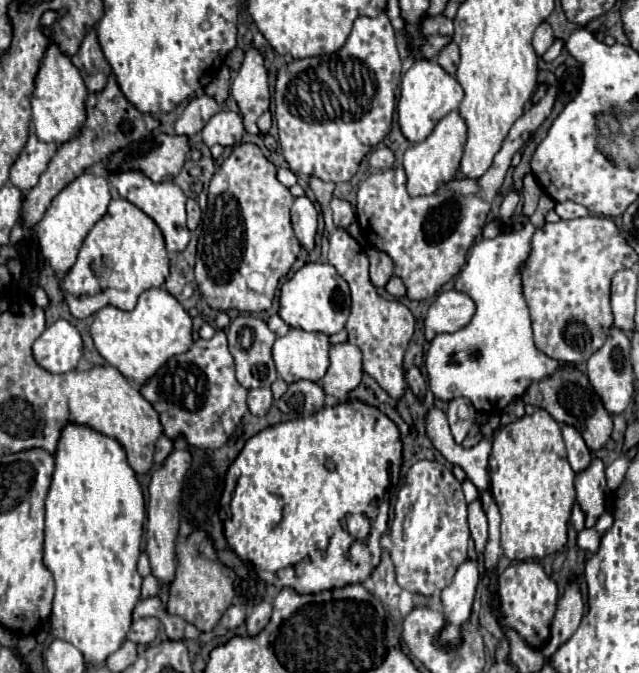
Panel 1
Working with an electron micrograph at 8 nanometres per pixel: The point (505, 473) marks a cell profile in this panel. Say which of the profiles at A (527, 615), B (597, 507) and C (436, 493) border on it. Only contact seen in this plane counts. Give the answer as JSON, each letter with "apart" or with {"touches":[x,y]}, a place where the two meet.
{"A":{"touches":[526,560]},"B":{"touches":[575,489]},"C":"apart"}

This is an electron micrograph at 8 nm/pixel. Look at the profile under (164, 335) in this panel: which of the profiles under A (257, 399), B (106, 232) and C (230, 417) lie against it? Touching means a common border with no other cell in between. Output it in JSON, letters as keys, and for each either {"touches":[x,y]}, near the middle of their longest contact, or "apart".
{"A":"apart","B":{"touches":[133,307]},"C":{"touches":[166,362]}}

